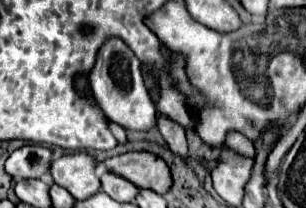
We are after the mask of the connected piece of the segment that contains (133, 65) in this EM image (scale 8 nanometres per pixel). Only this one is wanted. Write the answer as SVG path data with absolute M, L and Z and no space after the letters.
M107 38L107 42L97 50L95 66L89 72L89 82L93 96L109 120L123 128L149 130L155 126L155 106L143 86L141 62L135 52L119 38Z

